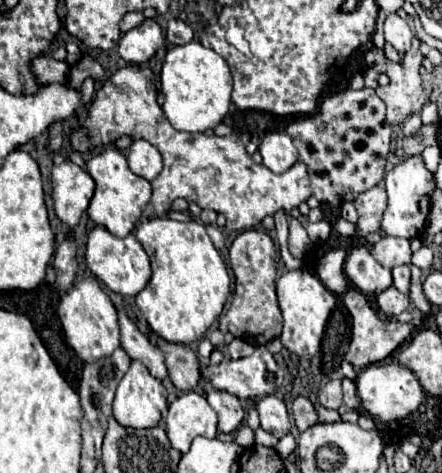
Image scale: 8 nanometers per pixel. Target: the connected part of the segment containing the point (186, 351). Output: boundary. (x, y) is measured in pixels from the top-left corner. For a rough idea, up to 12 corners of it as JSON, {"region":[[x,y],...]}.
{"region":[[156,336],[166,354],[170,380],[178,390],[196,390],[200,360],[190,346]]}

